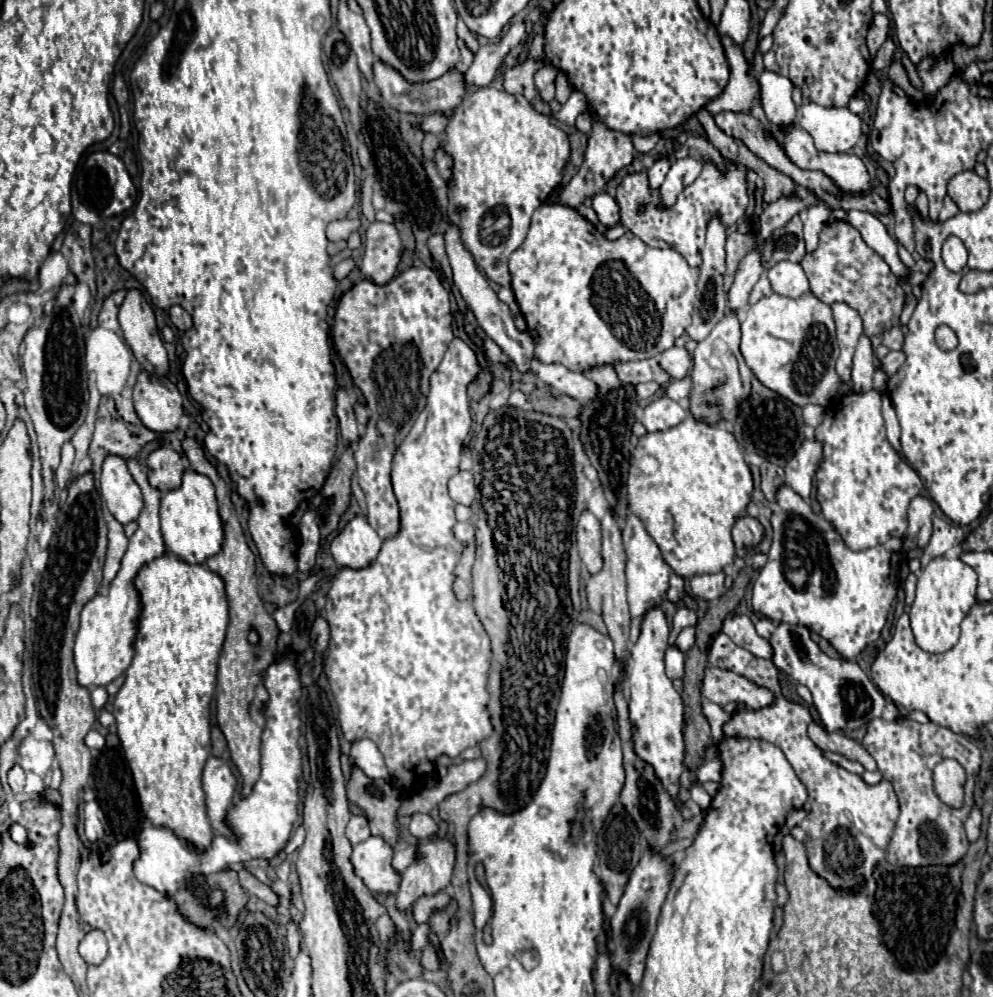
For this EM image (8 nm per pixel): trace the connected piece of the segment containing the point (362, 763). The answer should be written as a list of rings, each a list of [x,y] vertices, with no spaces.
[[[358,739],[350,747],[350,759],[354,765],[358,765],[370,779],[390,779],[388,769],[384,765],[384,759],[370,739]]]

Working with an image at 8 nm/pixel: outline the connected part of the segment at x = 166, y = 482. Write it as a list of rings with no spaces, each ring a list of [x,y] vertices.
[[[160,447],[152,451],[146,459],[146,475],[148,483],[162,493],[180,487],[184,475],[182,455],[170,447]]]

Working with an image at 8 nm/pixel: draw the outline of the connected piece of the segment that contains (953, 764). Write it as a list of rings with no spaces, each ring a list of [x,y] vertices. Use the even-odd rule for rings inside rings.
[[[944,759],[934,767],[932,773],[934,779],[934,791],[940,797],[942,803],[948,807],[960,809],[964,803],[964,783],[966,783],[966,771],[958,761]]]

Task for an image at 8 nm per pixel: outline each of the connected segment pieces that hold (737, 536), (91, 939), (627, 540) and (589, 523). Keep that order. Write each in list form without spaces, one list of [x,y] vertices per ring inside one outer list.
[[[738,517],[732,527],[732,539],[736,545],[736,557],[746,557],[750,549],[754,549],[762,541],[764,529],[754,517]]]
[[[92,929],[80,943],[80,955],[88,965],[100,965],[108,955],[108,943],[100,929]]]
[[[628,515],[622,529],[622,541],[626,549],[626,581],[628,581],[628,603],[630,603],[630,615],[632,615],[632,631],[630,631],[630,643],[634,643],[640,635],[640,621],[644,613],[652,607],[658,607],[664,601],[664,593],[668,589],[668,577],[672,573],[670,565],[664,563],[658,545],[648,535],[644,525],[636,515]]]
[[[584,511],[578,527],[576,527],[576,539],[578,539],[578,553],[582,563],[586,565],[588,573],[594,575],[602,567],[602,555],[600,555],[600,521],[590,513]]]

